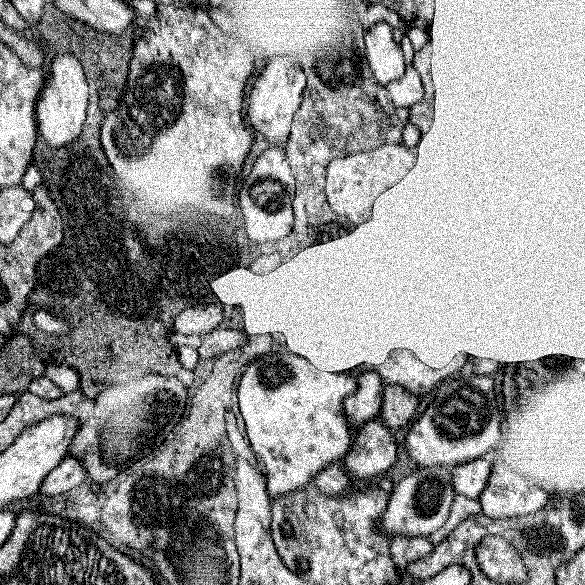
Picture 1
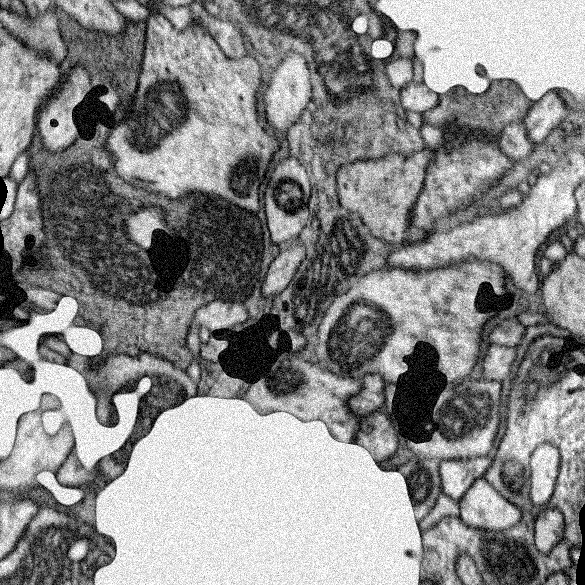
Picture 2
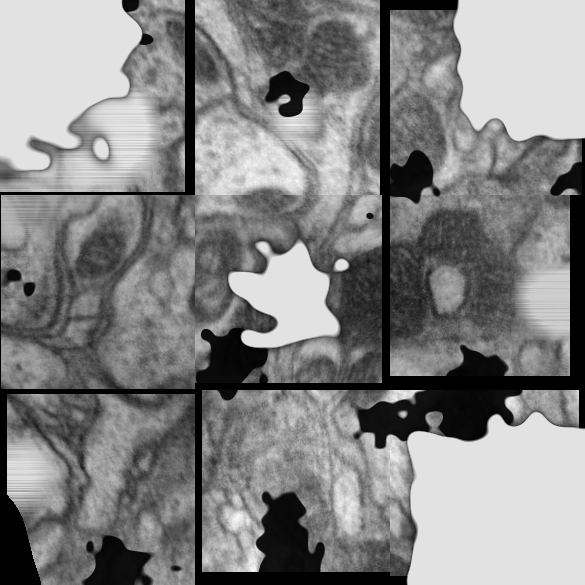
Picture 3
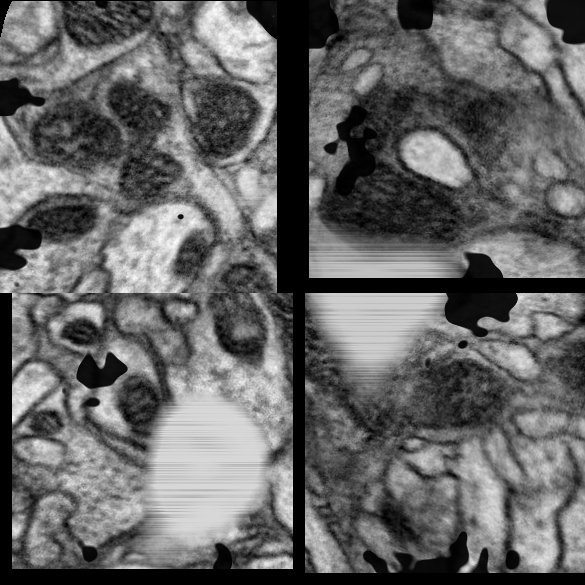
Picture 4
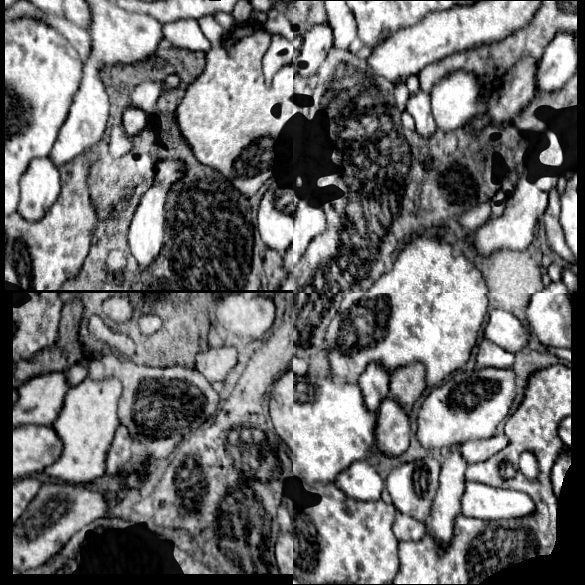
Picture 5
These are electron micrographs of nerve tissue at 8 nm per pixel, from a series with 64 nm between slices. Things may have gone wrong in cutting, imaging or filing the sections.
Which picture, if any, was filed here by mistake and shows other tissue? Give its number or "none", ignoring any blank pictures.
none

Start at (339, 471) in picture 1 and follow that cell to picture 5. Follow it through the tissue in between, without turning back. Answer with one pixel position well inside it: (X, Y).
(361, 482)

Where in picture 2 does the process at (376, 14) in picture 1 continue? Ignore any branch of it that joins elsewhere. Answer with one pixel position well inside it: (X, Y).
(373, 24)

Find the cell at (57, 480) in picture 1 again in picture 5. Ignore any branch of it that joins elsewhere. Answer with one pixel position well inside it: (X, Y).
(121, 449)

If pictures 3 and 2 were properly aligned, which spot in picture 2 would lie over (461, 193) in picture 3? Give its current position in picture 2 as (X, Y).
(114, 336)

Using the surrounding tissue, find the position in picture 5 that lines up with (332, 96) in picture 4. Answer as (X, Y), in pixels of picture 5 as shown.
(136, 339)

